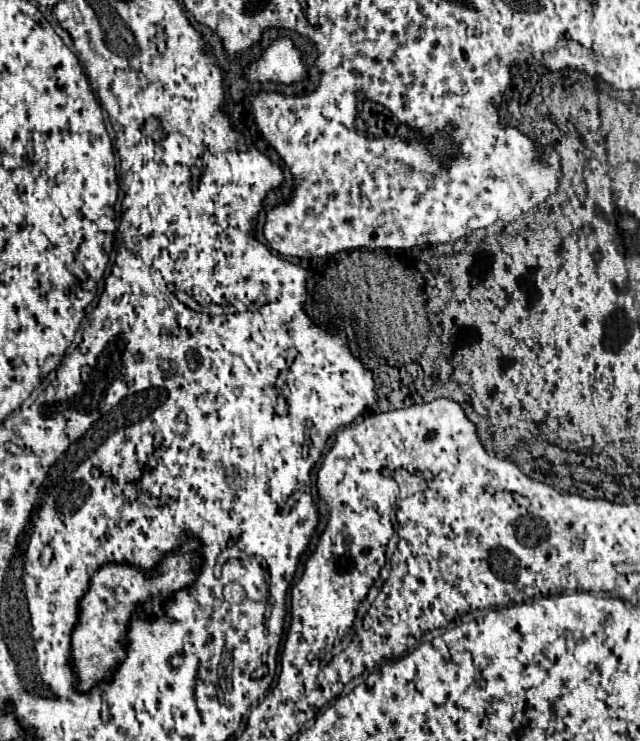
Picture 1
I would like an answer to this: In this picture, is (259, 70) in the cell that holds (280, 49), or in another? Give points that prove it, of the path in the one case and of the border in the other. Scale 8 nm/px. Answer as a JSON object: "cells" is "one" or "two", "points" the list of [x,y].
{"cells":"one","points":[[273,63]]}

